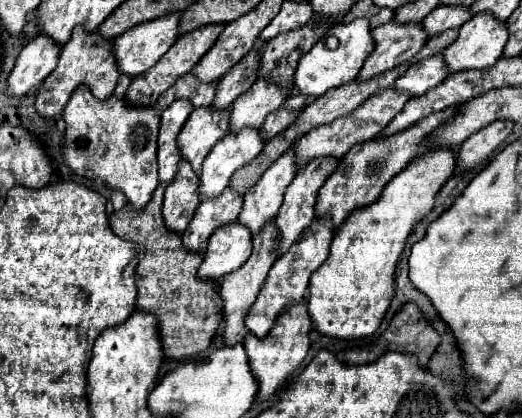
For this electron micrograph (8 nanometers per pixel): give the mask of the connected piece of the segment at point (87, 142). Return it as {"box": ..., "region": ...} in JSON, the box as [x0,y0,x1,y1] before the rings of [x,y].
{"box":[63,87,159,209],"region":[[[77,87],[63,111],[63,119],[67,123],[63,137],[65,165],[85,179],[101,177],[101,181],[111,191],[123,193],[133,209],[145,209],[145,205],[153,197],[153,191],[159,185],[159,177],[155,169],[155,141],[159,133],[159,113],[153,111],[153,107],[129,107],[123,99],[115,99],[115,97],[109,97],[107,101],[99,101],[91,95],[87,87]]]}

